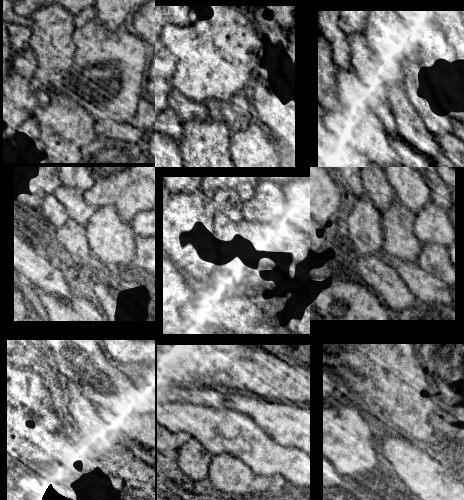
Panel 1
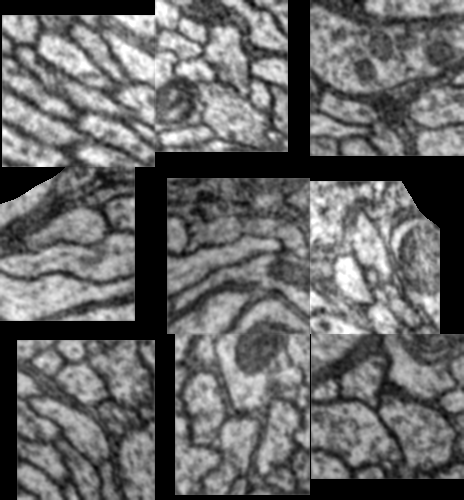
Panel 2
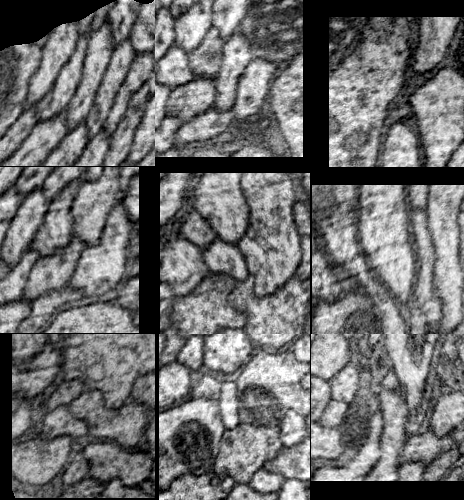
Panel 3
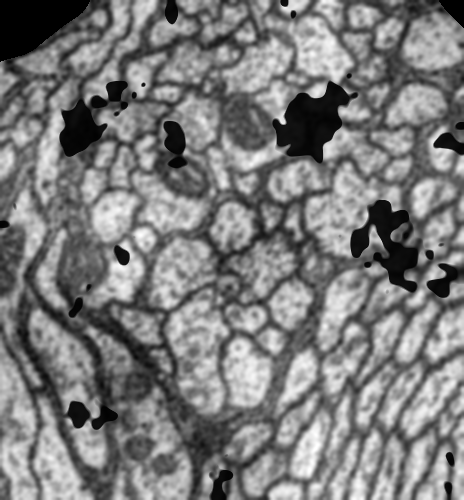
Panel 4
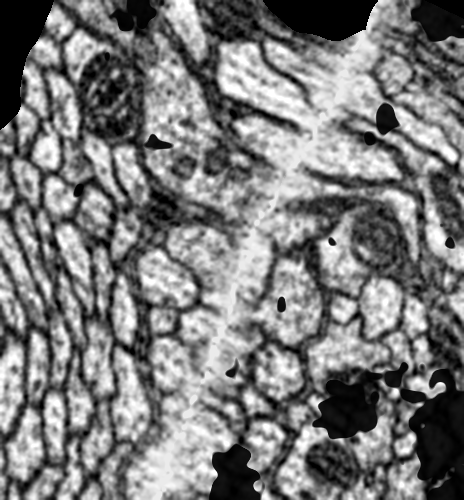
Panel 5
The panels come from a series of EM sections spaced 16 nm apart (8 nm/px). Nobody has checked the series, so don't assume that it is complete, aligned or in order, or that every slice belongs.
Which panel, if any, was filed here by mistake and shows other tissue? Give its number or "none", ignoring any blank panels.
none

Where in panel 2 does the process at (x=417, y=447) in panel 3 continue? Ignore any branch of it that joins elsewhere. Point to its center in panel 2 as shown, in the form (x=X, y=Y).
(x=384, y=323)

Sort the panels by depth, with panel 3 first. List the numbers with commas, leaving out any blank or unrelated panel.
3, 5, 2, 4, 1

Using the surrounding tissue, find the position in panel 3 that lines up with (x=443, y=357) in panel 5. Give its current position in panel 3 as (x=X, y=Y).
(x=350, y=431)

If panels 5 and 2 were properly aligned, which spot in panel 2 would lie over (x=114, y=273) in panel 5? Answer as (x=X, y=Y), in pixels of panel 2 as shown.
(x=105, y=40)

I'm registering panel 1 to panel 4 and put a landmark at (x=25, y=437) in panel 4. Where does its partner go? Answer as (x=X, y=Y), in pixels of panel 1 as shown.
(x=252, y=436)

